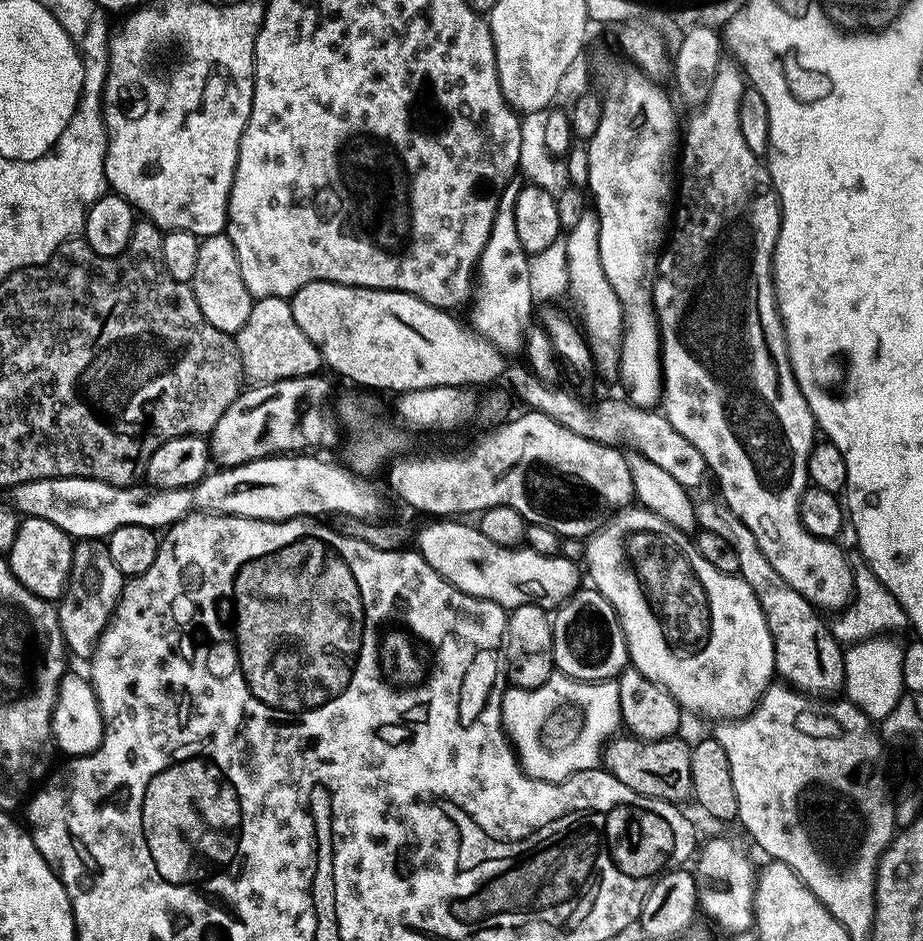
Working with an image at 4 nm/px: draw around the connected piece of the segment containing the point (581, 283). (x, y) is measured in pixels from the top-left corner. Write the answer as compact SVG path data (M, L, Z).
M586 210L578 218L578 226L569 229L566 234L566 262L568 263L570 299L580 311L579 323L588 342L590 354L595 364L595 375L614 386L620 384L620 351L624 337L624 311L606 270L602 270L600 257L600 217L595 211Z

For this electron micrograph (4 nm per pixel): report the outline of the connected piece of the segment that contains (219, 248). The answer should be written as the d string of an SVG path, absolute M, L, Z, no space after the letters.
M226 234L201 239L198 266L194 266L194 278L190 283L192 293L198 298L198 306L202 314L206 314L206 322L210 322L210 326L218 326L218 330L235 334L246 318L250 318L254 298L246 290L246 282L242 282L238 254Z

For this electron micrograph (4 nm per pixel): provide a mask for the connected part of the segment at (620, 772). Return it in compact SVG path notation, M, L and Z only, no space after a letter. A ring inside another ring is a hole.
M673 738L670 740L628 740L615 739L606 750L606 762L612 775L618 778L630 790L654 800L669 800L671 804L683 805L683 800L691 801L692 779L690 778L689 741Z

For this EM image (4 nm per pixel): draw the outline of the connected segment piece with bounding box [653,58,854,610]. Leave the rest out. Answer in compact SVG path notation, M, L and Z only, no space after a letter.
M721 59L718 74L710 86L706 102L699 105L696 117L688 124L688 133L682 136L682 168L684 173L678 176L678 203L674 208L674 227L670 239L658 257L658 275L653 285L653 303L656 306L656 318L660 321L660 342L662 345L662 412L667 416L674 430L682 434L687 442L692 442L702 453L707 464L707 471L720 483L720 492L724 495L727 511L733 512L739 520L754 534L766 562L782 574L784 581L802 598L806 598L818 610L824 608L848 608L854 596L852 586L852 565L849 557L839 548L839 543L819 540L806 530L800 521L800 495L809 487L808 459L812 445L818 436L818 425L812 416L810 406L798 386L796 376L792 373L792 363L788 360L788 342L784 338L784 324L780 320L780 311L776 309L776 288L772 285L772 255L776 249L776 239L780 233L780 197L768 173L765 161L757 152L746 146L742 138L742 126L738 126L738 106L741 94L746 87L746 77L739 64L731 59Z

